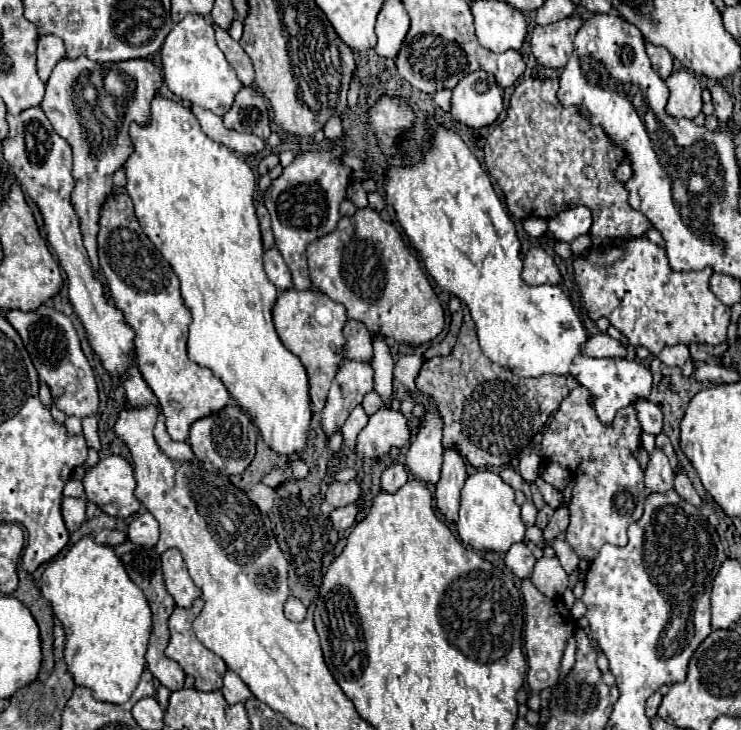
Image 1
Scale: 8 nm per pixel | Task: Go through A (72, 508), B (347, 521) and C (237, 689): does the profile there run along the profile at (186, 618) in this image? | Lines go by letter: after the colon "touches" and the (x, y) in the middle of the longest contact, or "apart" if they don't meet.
A: apart
B: apart
C: touches (222, 679)

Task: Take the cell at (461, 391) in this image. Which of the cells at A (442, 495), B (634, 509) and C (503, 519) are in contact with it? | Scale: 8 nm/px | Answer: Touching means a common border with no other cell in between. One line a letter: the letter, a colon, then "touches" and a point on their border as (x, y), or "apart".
A: touches (458, 453)
B: touches (561, 401)
C: touches (485, 468)

